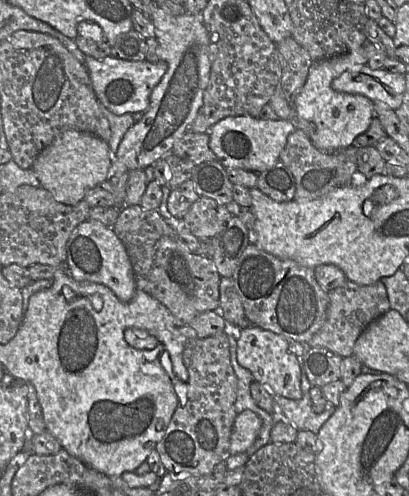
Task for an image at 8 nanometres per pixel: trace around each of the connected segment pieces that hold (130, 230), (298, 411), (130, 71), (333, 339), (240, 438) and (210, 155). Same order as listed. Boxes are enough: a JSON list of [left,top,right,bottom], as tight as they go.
[[113,205,220,328],[274,369,336,435],[84,55,167,115],[307,279,391,358],[230,410,262,454],[172,130,216,166]]

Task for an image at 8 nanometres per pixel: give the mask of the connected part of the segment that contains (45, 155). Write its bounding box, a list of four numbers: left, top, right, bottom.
[32,130,112,205]

